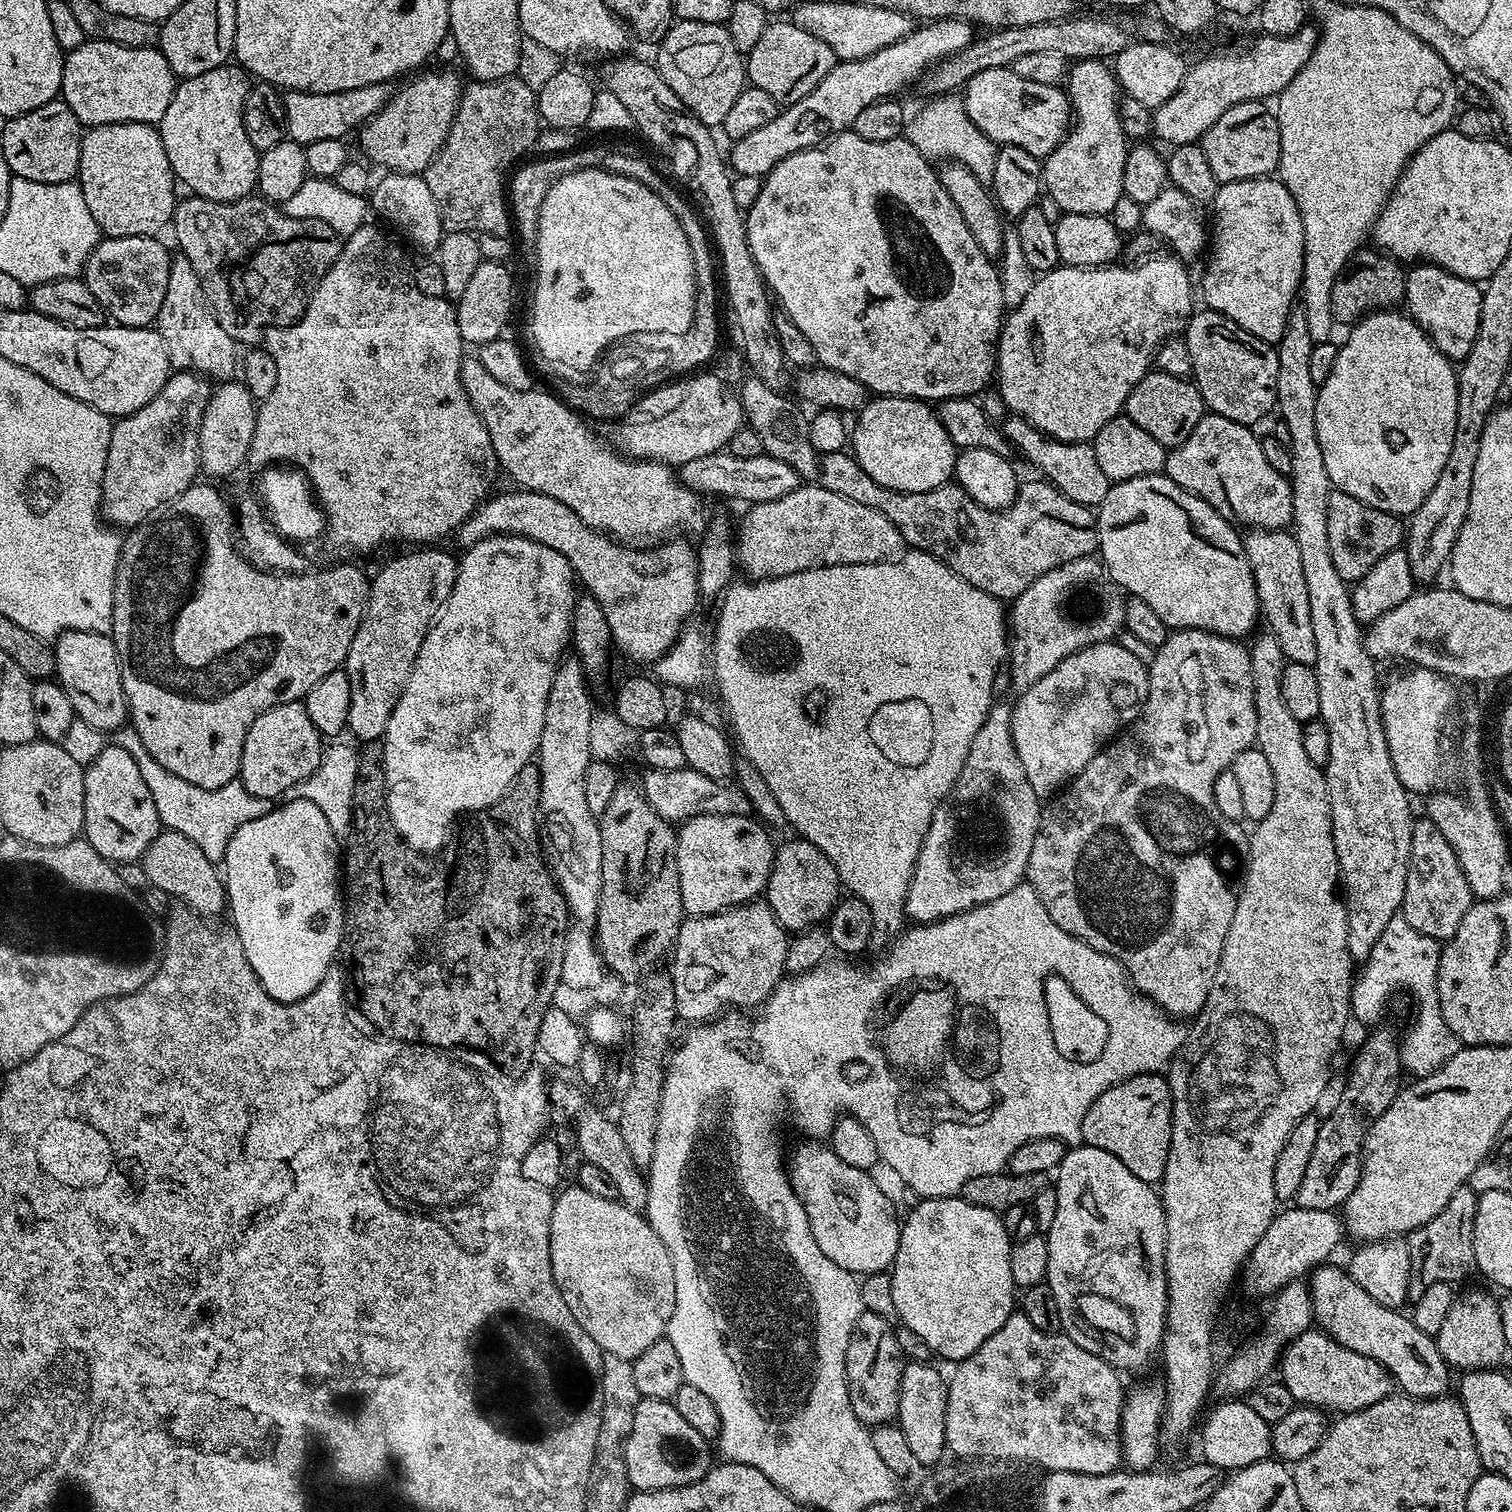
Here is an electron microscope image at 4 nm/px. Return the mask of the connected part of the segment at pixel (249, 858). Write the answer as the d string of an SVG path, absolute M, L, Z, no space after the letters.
M288 800L281 808L280 805L274 806L266 814L262 814L262 818L254 818L254 822L238 826L238 834L234 834L234 838L230 838L230 846L226 846L226 854L222 861L222 879L226 893L226 908L229 913L232 911L231 927L242 942L242 950L246 950L246 958L254 974L258 974L266 994L270 994L270 998L283 1004L293 1004L311 994L320 985L322 978L326 978L326 974L333 971L332 959L335 958L336 952L338 956L342 948L346 904L342 899L342 848L336 844L339 844L338 837L332 833L322 810L318 810L314 802Z

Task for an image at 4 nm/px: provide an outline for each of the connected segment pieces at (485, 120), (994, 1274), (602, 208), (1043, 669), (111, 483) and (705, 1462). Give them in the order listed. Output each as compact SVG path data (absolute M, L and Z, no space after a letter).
M517 75L501 80L477 80L469 85L461 95L446 142L428 164L423 178L429 184L430 193L440 205L443 219L453 229L473 234L489 232L508 236L510 208L506 203L506 177L513 165L521 159L519 156L540 136L542 121L536 106L538 92L531 89Z
M959 1195L924 1198L919 1203L908 1217L903 1217L898 1254L890 1269L896 1316L899 1323L914 1330L937 1357L959 1362L970 1358L970 1354L1012 1316L1018 1296L1017 1286L1010 1278L1013 1241L1006 1234L1001 1213L974 1206Z
M587 168L566 174L549 190L542 202L540 222L534 241L536 247L536 293L532 296L532 340L536 348L556 366L564 364L588 364L596 352L600 352L600 344L604 340L612 340L612 336L620 336L620 332L632 332L632 328L672 328L672 332L680 332L684 324L688 324L688 316L694 316L694 265L688 264L690 242L674 214L670 214L670 206L654 194L642 182L634 178L626 178L622 174L608 172L605 168Z
M1093 557L1076 559L1055 567L1032 582L1014 600L1008 616L1009 659L1016 690L1030 687L1050 674L1058 662L1088 645L1107 643L1122 629L1125 597L1113 583L1101 561Z
M176 370L142 410L113 423L102 482L102 516L109 525L131 530L197 483L201 471L200 427L213 391L205 377Z
M641 1399L638 1410L634 1410L634 1426L630 1426L630 1434L624 1443L624 1461L628 1481L637 1492L653 1492L678 1486L690 1486L694 1482L698 1482L713 1468L712 1452L714 1456L714 1448L710 1441L702 1434L698 1434L698 1430L693 1430L682 1419L682 1414L678 1414L678 1410L671 1402Z

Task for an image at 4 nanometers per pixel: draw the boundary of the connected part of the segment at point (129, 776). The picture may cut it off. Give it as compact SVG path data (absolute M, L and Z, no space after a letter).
M106 746L93 761L84 769L84 789L86 790L86 802L84 803L84 830L83 839L88 841L102 858L106 858L113 865L130 864L139 861L146 854L148 847L154 842L154 838L162 830L158 818L158 806L154 806L154 798L146 782L142 782L142 774L138 771L138 762L126 749L121 746Z

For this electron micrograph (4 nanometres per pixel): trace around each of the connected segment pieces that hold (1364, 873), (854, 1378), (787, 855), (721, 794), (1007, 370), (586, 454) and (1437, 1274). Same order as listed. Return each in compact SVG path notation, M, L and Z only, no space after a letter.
M1300 306L1293 307L1290 318L1286 318L1286 330L1282 330L1280 343L1275 345L1276 353L1278 354L1278 386L1276 387L1275 411L1278 413L1278 419L1286 422L1286 427L1290 429L1290 442L1287 445L1290 450L1290 474L1287 477L1288 484L1292 488L1292 522L1290 531L1298 542L1298 554L1302 557L1302 575L1306 577L1306 594L1310 597L1310 622L1314 629L1314 646L1318 650L1314 665L1316 677L1318 678L1318 706L1320 707L1318 719L1326 726L1326 734L1330 734L1330 758L1328 759L1328 763L1323 765L1323 769L1324 777L1326 778L1328 801L1330 802L1334 850L1336 851L1338 866L1340 867L1339 883L1342 885L1342 899L1344 901L1344 909L1346 910L1346 946L1350 950L1353 961L1362 962L1370 954L1370 950L1374 950L1378 938L1382 938L1382 930L1386 930L1386 925L1389 924L1390 918L1397 916L1401 909L1403 909L1414 815L1412 816L1412 804L1408 801L1411 800L1410 793L1402 786L1402 782L1399 781L1398 774L1395 772L1394 762L1391 760L1382 718L1380 717L1380 688L1378 687L1378 680L1376 684L1376 667L1378 667L1378 664L1364 646L1362 625L1356 619L1356 615L1352 609L1352 593L1349 581L1344 580L1342 574L1338 574L1338 570L1334 570L1334 561L1330 558L1330 537L1326 534L1326 506L1330 506L1330 494L1334 489L1330 482L1330 474L1326 474L1326 462L1322 459L1322 446L1318 446L1318 426L1316 425L1318 385L1310 375L1310 350L1313 343L1312 324L1308 321L1307 314L1300 309Z
M864 1311L858 1322L854 1322L850 1346L846 1346L846 1382L850 1390L850 1404L862 1423L875 1426L891 1424L896 1420L905 1363L906 1357L898 1346L893 1321Z
M791 838L775 849L772 857L772 869L766 889L766 902L778 918L778 922L789 933L804 932L808 928L823 925L832 909L842 896L842 885L834 862L818 850L810 841L803 838Z
M687 766L682 770L648 770L645 773L644 797L663 820L683 822L695 816L747 816L752 812L746 794L735 783L708 778Z
M1157 255L1155 258L1145 259L1143 262L1125 266L1116 262L1102 268L1069 268L1061 266L1049 272L1037 275L1036 281L1028 288L1028 293L1020 300L1020 308L1007 313L1000 330L1000 339L996 346L995 383L1000 383L1000 396L1009 409L1009 413L1028 420L1038 430L1042 430L1050 438L1061 440L1067 444L1083 444L1095 440L1098 430L1106 426L1106 422L1124 412L1124 404L1130 398L1130 390L1138 386L1138 382L1148 372L1153 371L1154 361L1160 348L1173 338L1179 337L1188 326L1188 319L1192 316L1192 280L1188 277L1189 265L1175 255Z
M478 358L464 359L460 367L460 377L462 378L462 386L466 390L466 398L470 398L470 406L474 406L478 418L482 418L482 422L490 434L496 463L502 469L503 475L505 472L516 483L513 485L530 492L541 492L550 498L558 498L558 502L562 502L562 506L570 506L570 510L574 510L574 514L578 514L578 518L582 518L582 522L586 522L586 526L595 528L596 531L605 533L611 536L613 540L621 541L629 546L642 546L649 542L663 541L665 537L672 534L667 534L667 532L672 532L675 528L697 528L700 530L705 527L706 516L703 516L704 504L702 502L704 500L692 489L687 488L680 480L679 475L669 465L660 464L657 460L634 460L621 454L605 437L604 441L602 437L595 436L558 397L551 396L548 392L539 392L535 387L530 390L509 390L507 386L502 386L502 382L497 382L487 372L486 366L482 366L482 362Z
M1467 1186L1454 1190L1454 1198L1413 1232L1407 1233L1406 1239L1410 1250L1410 1282L1408 1283L1408 1300L1415 1302L1426 1294L1426 1289L1434 1282L1455 1285L1456 1280L1468 1276L1476 1268L1474 1254L1474 1218L1478 1194Z

